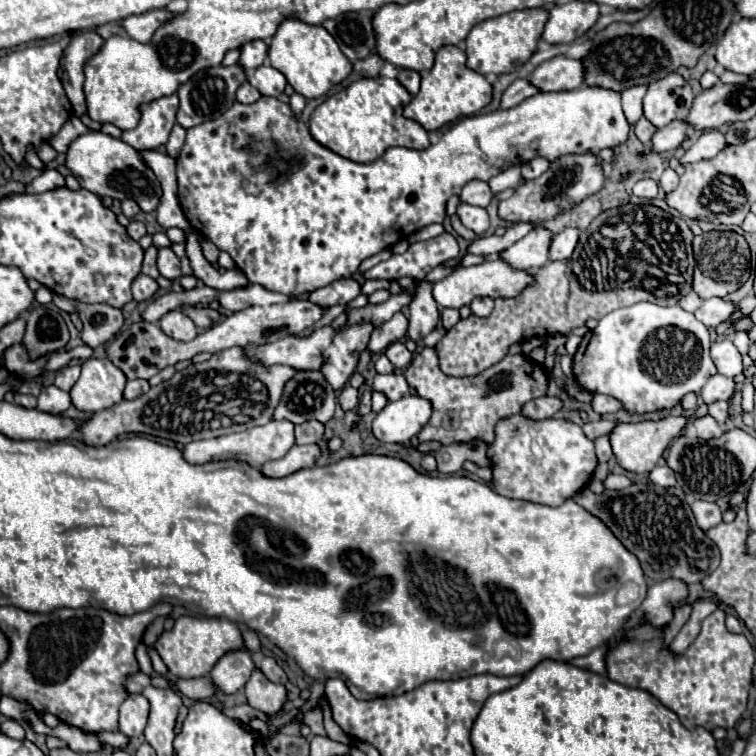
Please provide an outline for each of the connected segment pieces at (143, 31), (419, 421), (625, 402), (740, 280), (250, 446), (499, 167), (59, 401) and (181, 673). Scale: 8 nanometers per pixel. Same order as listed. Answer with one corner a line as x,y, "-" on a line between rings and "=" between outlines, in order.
150,10
146,14
140,16
128,16
122,20
124,30
128,32
128,36
132,36
138,42
150,42
152,34
168,20
172,20
174,14
168,10
=
402,396
396,402
388,402
374,418
372,432
382,442
408,442
430,420
432,406
418,396
=
638,302
634,306
608,312
598,320
594,330
586,332
574,354
574,378
578,386
590,394
608,394
616,398
630,414
670,410
680,404
688,392
700,396
704,382
708,382
712,374
716,374
716,366
710,358
710,332
700,320
696,320
694,314
682,310
680,306
=
704,232
694,236
694,282
692,288
700,298
724,298
736,292
750,276
750,248
736,232
=
272,420
264,426
254,426
252,430
244,430
238,434
226,434
220,438
190,442
182,448
182,454
184,454
184,460
190,464
204,464
214,460
244,460
244,462
264,464
270,460
284,458
284,454
288,454
292,446
294,446
294,424
284,420
=
582,86
576,90
566,90
566,92
548,92
548,94
534,94
532,98
526,98
524,102
520,102
518,106
514,106
512,110
496,110
490,114
478,114
478,116
468,116
462,118
456,126
452,126
438,144
426,148
426,150
410,150
410,148
388,148
376,162
370,164
358,164
352,160
346,160
338,154
334,154
332,150
324,148
322,144
318,144
310,132
308,132
308,124
304,124
292,110
288,104
280,102
278,98
260,98
254,104
240,104
234,102
232,108
228,108
220,118
216,120
208,120
200,126
192,126
188,128
188,136
186,136
186,144
180,152
180,156
176,158
176,176
178,176
178,198
182,204
182,210
188,218
188,222
208,240
212,240
220,250
226,250
232,260
236,262
236,266
244,272
244,276
248,278
248,282
260,284
266,290
276,290
282,294
288,294
292,298
300,298
300,296
308,296
312,290
318,290
322,286
328,286
334,280
340,278
350,278
352,274
356,274
358,266
362,264
362,260
378,254
384,248
394,246
402,234
404,238
408,238
412,232
416,232
418,228
430,226
434,222
442,222
446,218
444,206
446,200
454,194
460,194
460,190
464,188
464,184
472,182
472,180
490,180
492,176
504,172
506,168
510,168
512,164
526,164
534,158
546,158
548,162
556,162
556,158
564,156
564,154
598,154
604,148
616,148
620,144
624,144
628,140
628,132
630,132
630,124
626,122
626,116
622,112
622,96
620,92
614,90
604,90
600,86
=
46,386
38,396
38,408
48,414
64,414
70,408
70,404
70,394
56,386
=
180,616
172,630
164,630
156,638
156,650
162,662
168,666
170,674
176,678
198,678
210,674
216,660
236,648
244,648
240,630
234,622
226,618
194,618
194,616

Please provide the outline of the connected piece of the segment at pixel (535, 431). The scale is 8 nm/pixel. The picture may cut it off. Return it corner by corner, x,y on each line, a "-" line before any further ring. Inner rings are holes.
520,418
516,430
508,436
506,420
500,420
496,426
496,440
488,446
488,456
494,462
494,490
498,494
544,506
560,506
572,498
588,484
598,464
594,442
586,438
582,428
554,418
540,422

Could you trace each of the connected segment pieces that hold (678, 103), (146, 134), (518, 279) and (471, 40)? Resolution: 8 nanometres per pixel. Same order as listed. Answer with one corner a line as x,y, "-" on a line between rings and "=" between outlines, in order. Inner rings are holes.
676,72
648,86
644,96
644,116
656,126
664,128
672,120
684,120
692,108
692,88
=
164,96
154,102
142,104
140,112
142,118
134,130
122,132
122,140
128,142
132,148
142,150
142,148
158,148
168,142
168,134
172,126
176,124
176,110
178,110
178,96
=
488,262
488,264
480,264
480,266
470,266
470,268
458,268
454,270
450,276
446,276
444,280
434,284
434,300
438,302
438,306
450,306
450,308
462,308
466,304
470,304
470,300
478,298
478,296
490,296
490,298
514,298
516,294
520,294
520,290
524,290
526,286
532,284
534,274
530,270
512,270
512,266
508,266
508,262
=
526,8
476,24
464,40
468,54
468,68
472,68
478,74
500,76
512,72
516,66
522,66
536,52
540,30
544,30
544,22
548,22
548,12
544,8

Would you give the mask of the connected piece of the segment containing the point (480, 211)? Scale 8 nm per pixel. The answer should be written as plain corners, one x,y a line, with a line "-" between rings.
460,204
456,214
460,216
462,224
464,224
466,228
470,228
476,236
482,236
482,234
488,230
488,226
490,226
490,222
488,222
488,214
486,214
484,208
470,206
470,204

